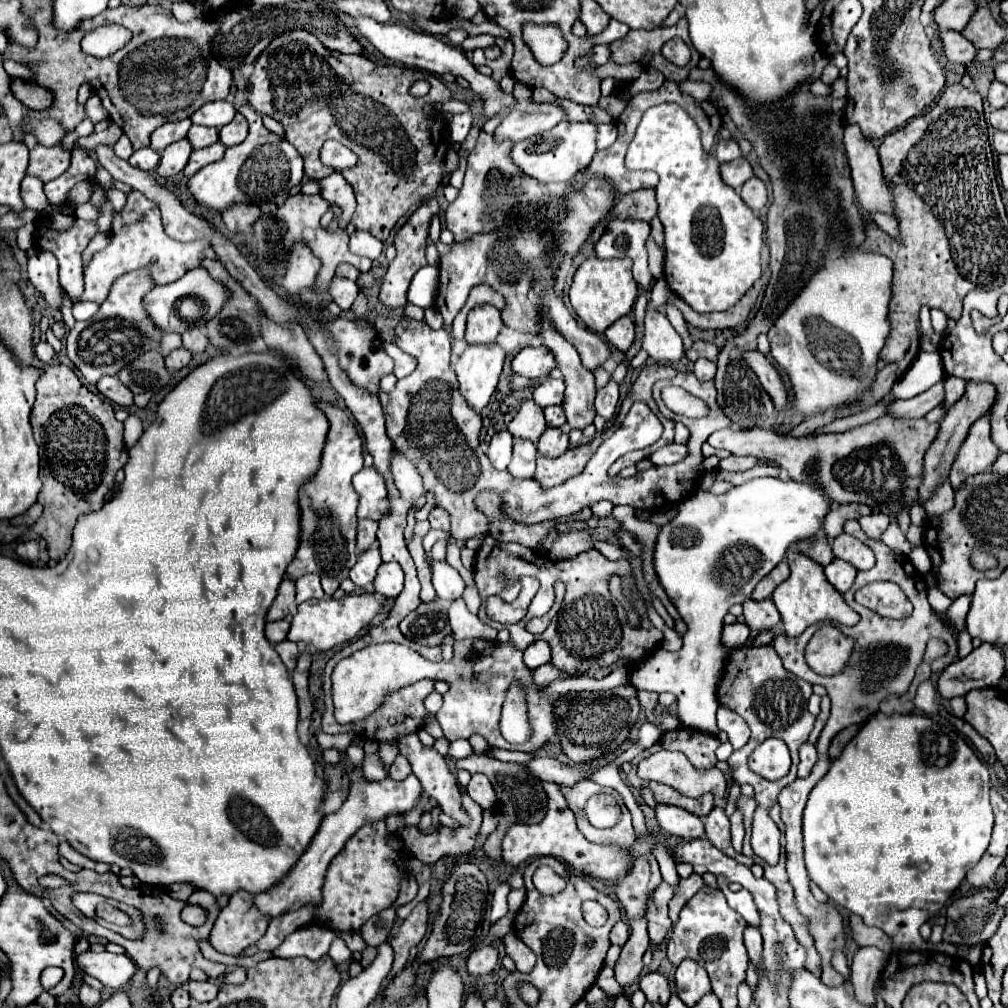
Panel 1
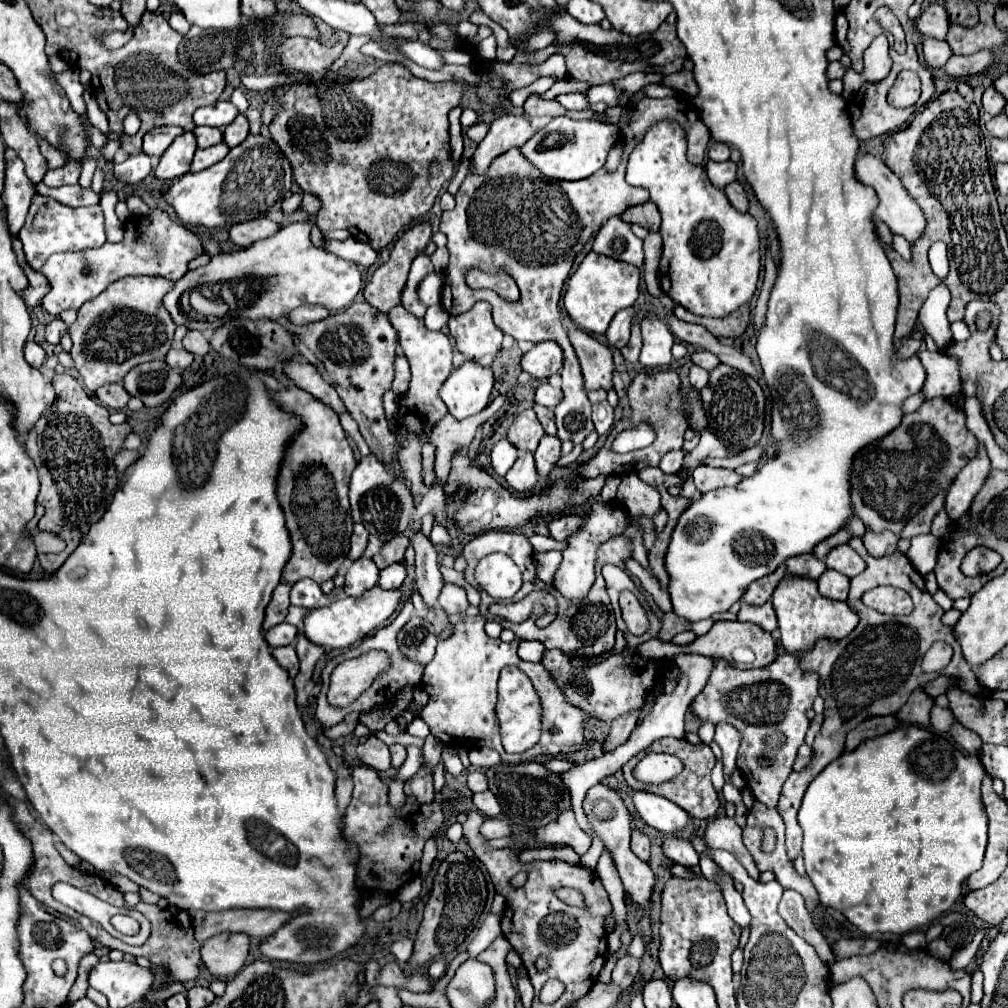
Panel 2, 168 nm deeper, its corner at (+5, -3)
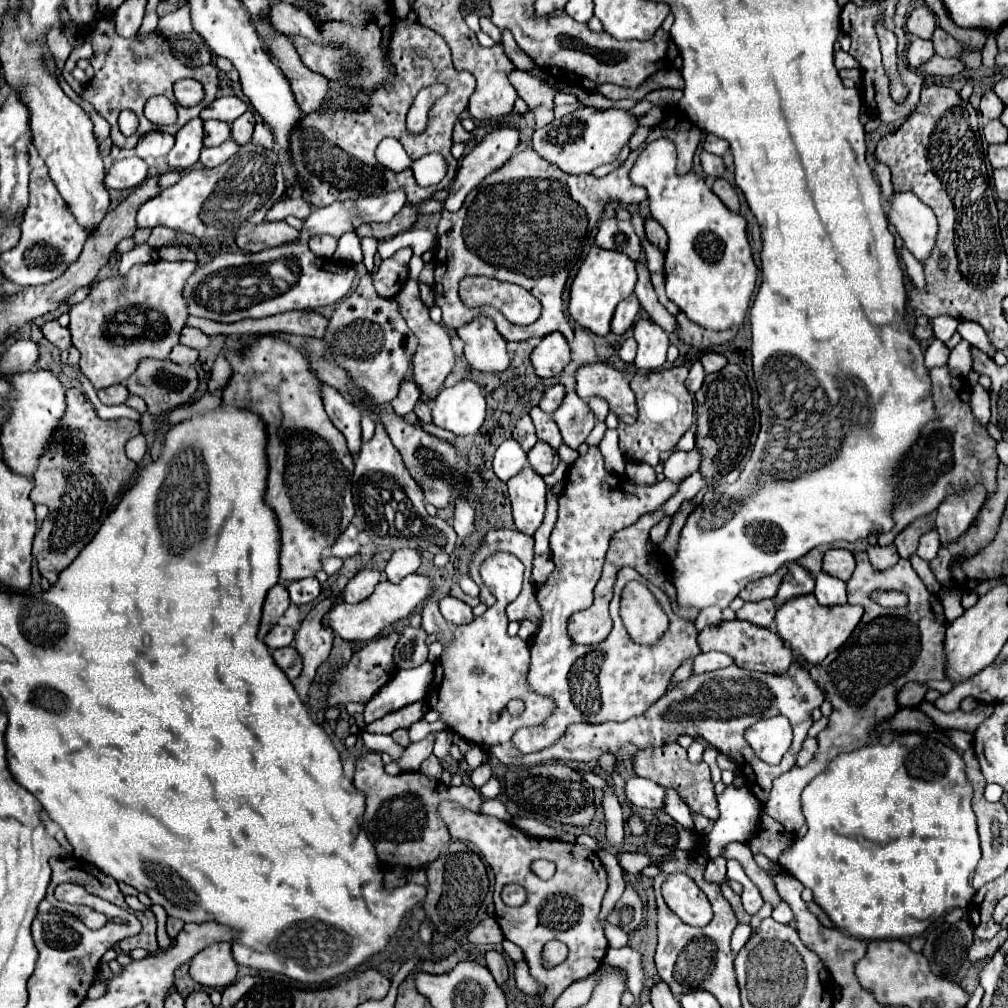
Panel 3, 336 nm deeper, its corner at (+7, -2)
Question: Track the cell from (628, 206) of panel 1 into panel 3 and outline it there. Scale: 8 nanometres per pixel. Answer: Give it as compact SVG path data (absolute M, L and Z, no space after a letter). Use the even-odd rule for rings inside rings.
M647 217L645 219L645 233L647 233L647 239L657 245L661 251L667 249L667 233L665 229L661 227L661 223L657 223L653 217Z

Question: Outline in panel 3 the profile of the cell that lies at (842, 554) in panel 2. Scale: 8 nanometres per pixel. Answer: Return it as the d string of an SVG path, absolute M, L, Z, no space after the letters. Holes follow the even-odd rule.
M831 549L823 557L823 571L839 577L841 581L849 581L849 577L855 571L855 559L853 553L847 549Z

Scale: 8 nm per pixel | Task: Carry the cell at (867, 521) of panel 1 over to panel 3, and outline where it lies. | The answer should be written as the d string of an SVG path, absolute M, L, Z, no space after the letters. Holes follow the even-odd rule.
M891 543L887 547L881 547L881 545L869 545L867 549L867 555L869 555L869 561L875 569L883 571L883 569L889 569L893 567L897 561L899 561L899 553L897 553L897 547Z

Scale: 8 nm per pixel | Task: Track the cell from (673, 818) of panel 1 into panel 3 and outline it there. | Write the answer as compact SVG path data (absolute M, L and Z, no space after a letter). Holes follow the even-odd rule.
M633 777L625 785L625 795L627 795L627 801L635 807L663 811L665 789L661 785L657 785L655 781L649 781L643 777Z

